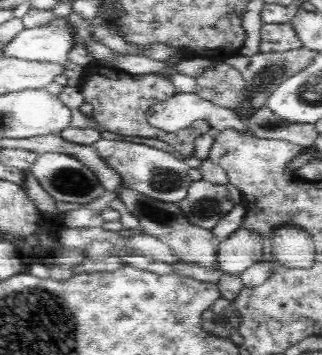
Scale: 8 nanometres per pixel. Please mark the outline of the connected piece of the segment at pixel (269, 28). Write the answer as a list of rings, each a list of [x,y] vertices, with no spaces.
[[[264,24],[262,26],[259,52],[274,54],[286,52],[302,46],[295,30],[288,24]]]

